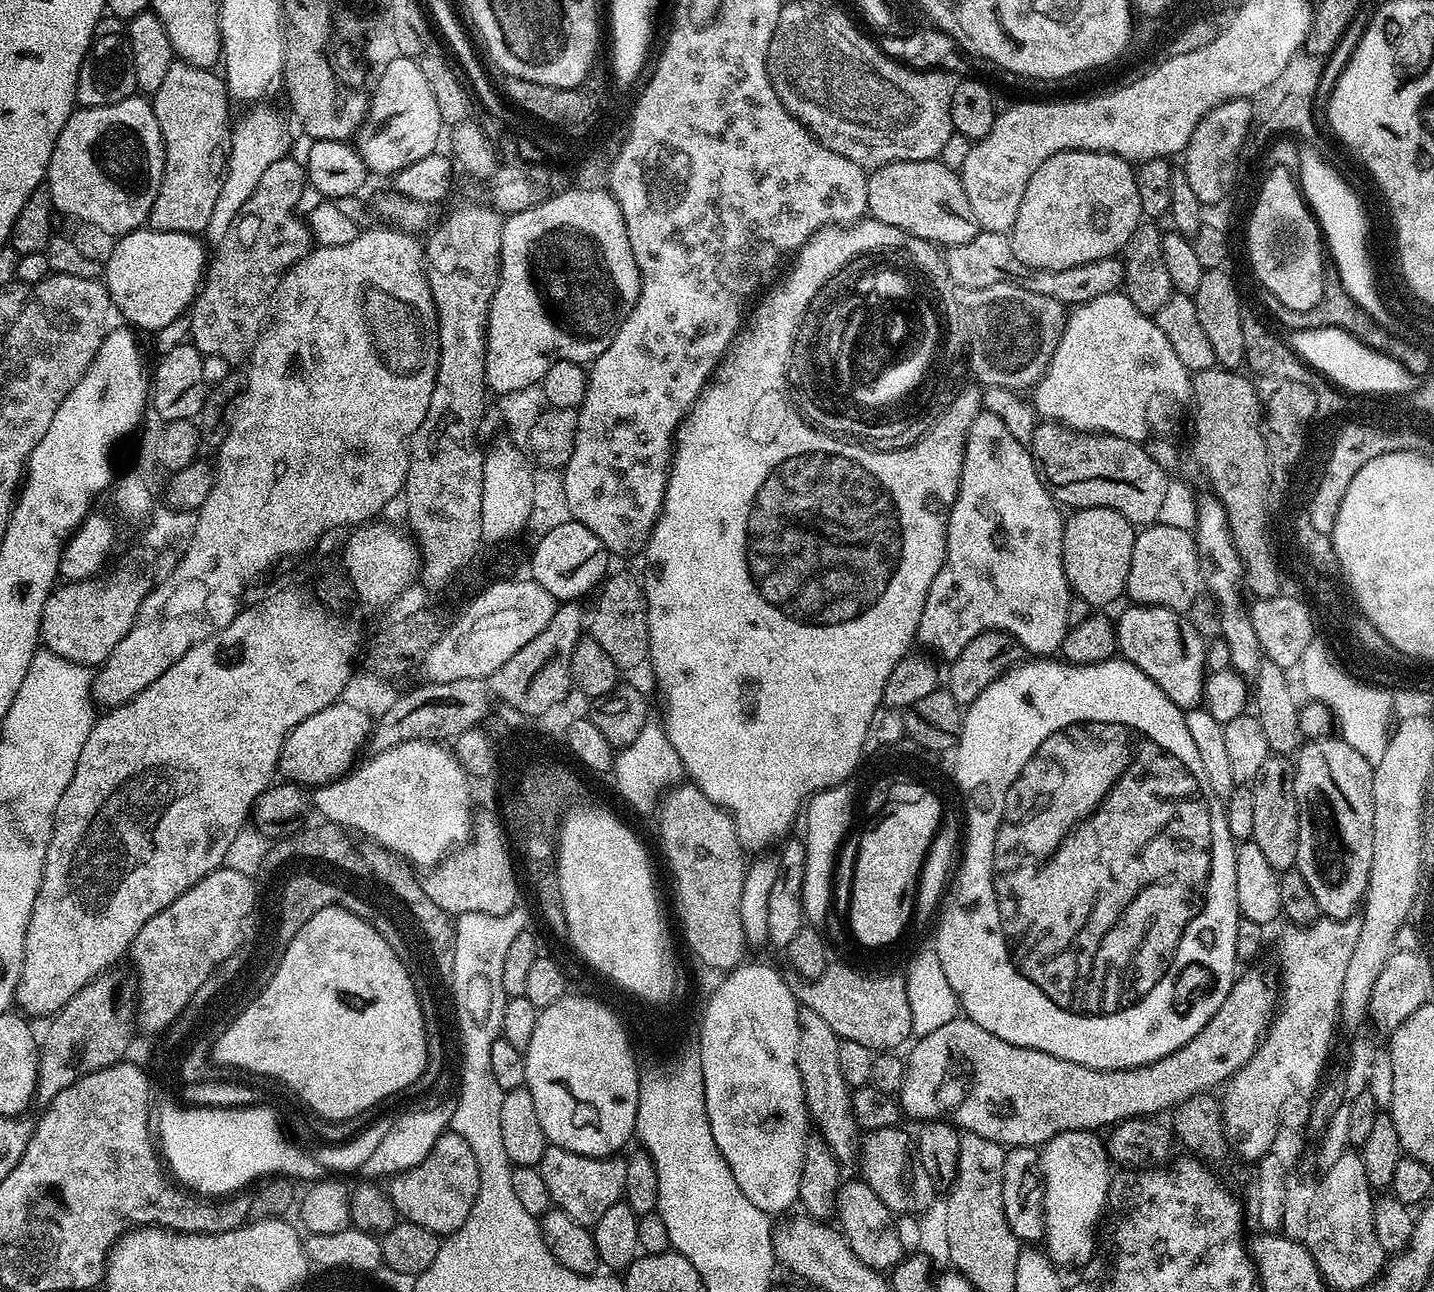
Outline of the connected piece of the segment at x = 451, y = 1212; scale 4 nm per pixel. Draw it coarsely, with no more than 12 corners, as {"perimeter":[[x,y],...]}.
{"perimeter":[[447,1130],[386,1191],[401,1221],[443,1238],[478,1198],[478,1162]]}

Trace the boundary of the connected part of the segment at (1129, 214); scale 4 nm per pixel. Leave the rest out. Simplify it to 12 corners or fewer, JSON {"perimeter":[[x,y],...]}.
{"perimeter":[[1059,152],[1010,229],[1031,268],[1123,253],[1141,223],[1136,168]]}

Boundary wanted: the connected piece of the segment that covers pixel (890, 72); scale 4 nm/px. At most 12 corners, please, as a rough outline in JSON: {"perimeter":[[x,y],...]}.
{"perimeter":[[788,4],[768,73],[795,120],[875,170],[934,160],[954,80],[836,8]]}

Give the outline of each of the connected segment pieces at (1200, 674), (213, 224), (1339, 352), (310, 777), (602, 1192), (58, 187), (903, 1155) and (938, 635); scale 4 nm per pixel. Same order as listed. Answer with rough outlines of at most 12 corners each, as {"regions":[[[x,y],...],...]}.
{"regions":[[[1133,603],[1119,655],[1179,708],[1204,704],[1208,644],[1183,612]],[[268,106],[232,133],[222,191],[204,234],[226,236],[289,135]],[[1336,327],[1297,329],[1290,346],[1358,390],[1414,392],[1417,377]],[[343,702],[290,730],[279,775],[299,786],[339,780],[373,721]],[[549,1146],[538,1167],[553,1205],[595,1226],[621,1203],[626,1159]],[[137,94],[77,107],[50,154],[57,213],[147,225],[164,139]],[[873,1128],[859,1175],[894,1214],[924,1214],[938,1195],[913,1133]],[[970,422],[916,644],[1059,653],[1065,517],[1029,445]]]}

